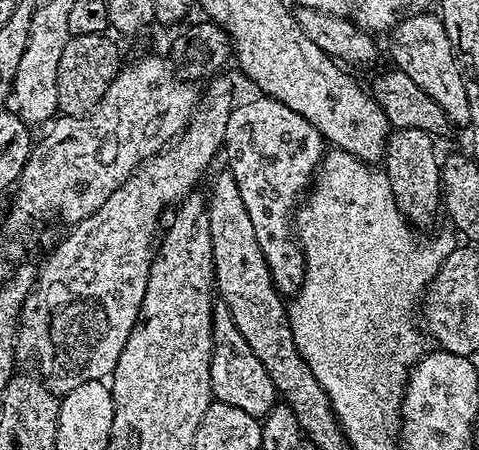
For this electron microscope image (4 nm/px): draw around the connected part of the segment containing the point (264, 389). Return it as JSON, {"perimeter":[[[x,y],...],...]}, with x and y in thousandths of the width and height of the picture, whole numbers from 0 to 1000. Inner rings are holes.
{"perimeter":[[[459,673],[443,682],[445,700],[445,778],[436,798],[436,871],[451,889],[482,896],[482,904],[499,904],[499,913],[516,913],[516,922],[551,931],[568,916],[580,893],[578,864],[566,851],[549,807],[532,798],[532,780],[516,771],[516,753],[499,744],[499,727],[482,709],[474,682]]]}

